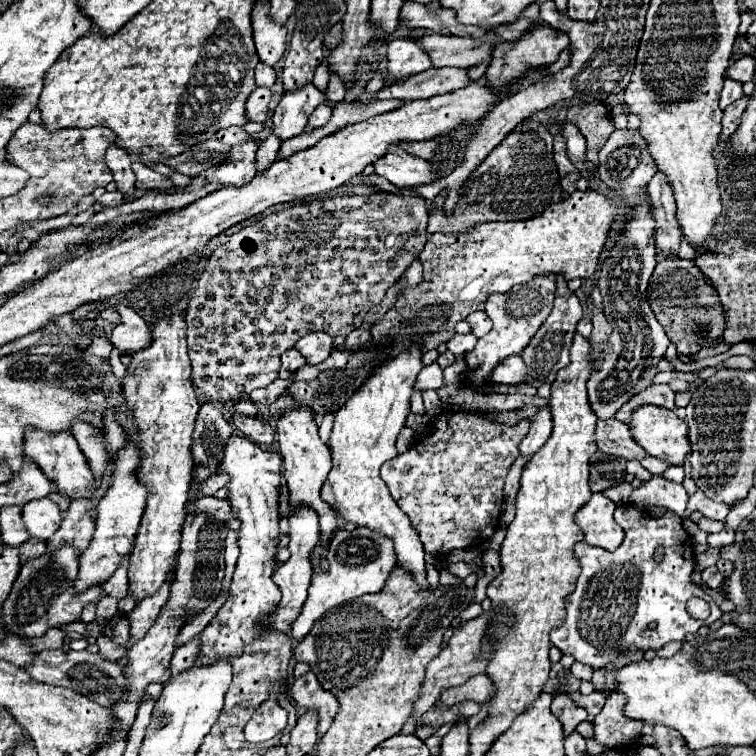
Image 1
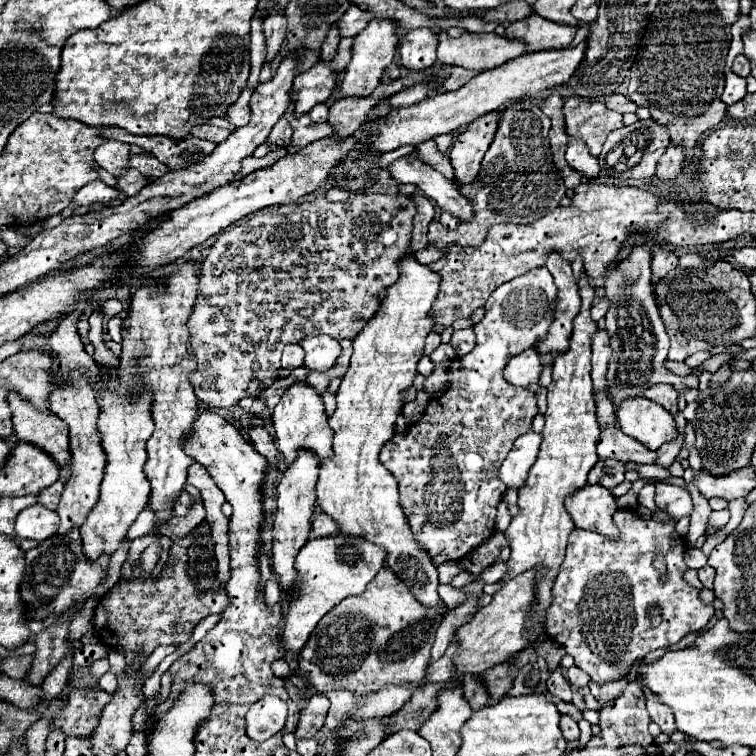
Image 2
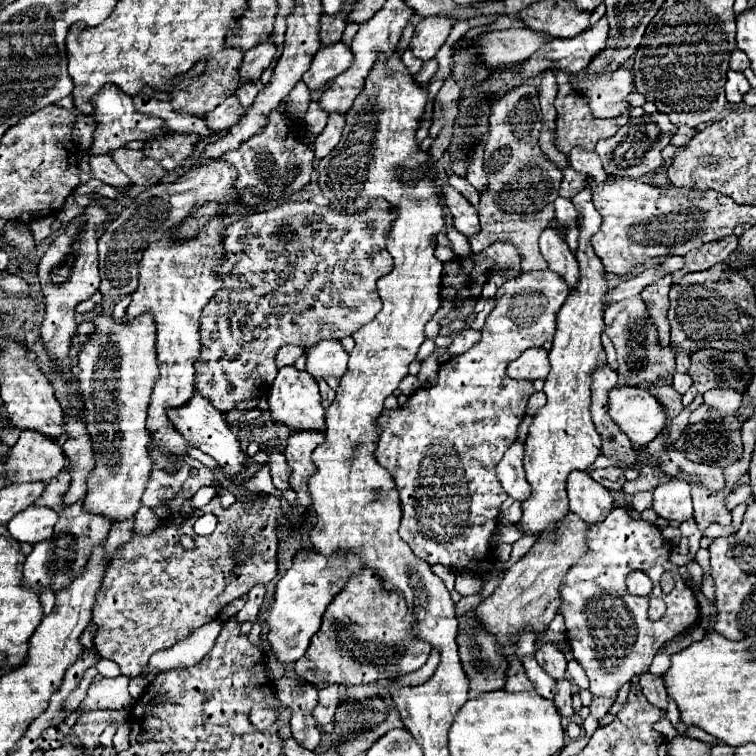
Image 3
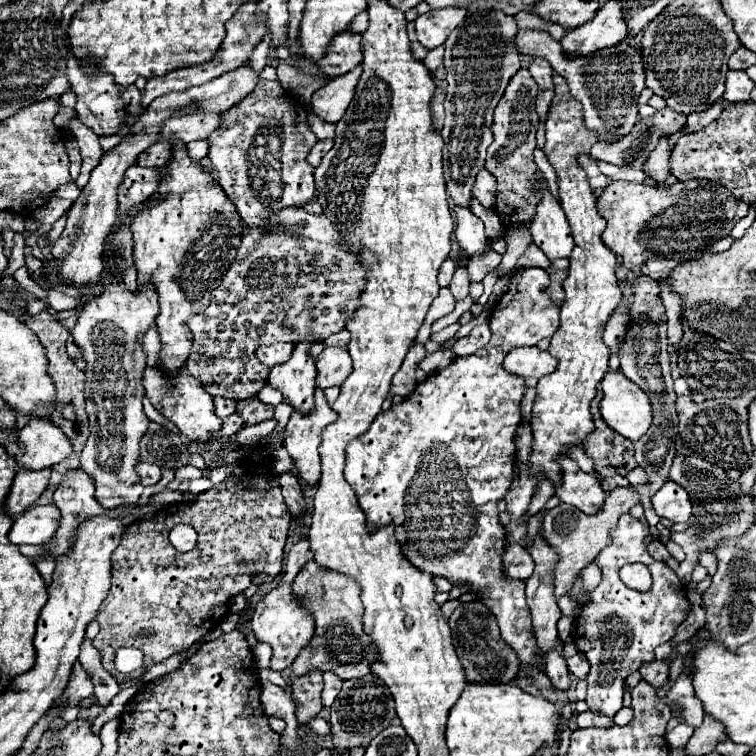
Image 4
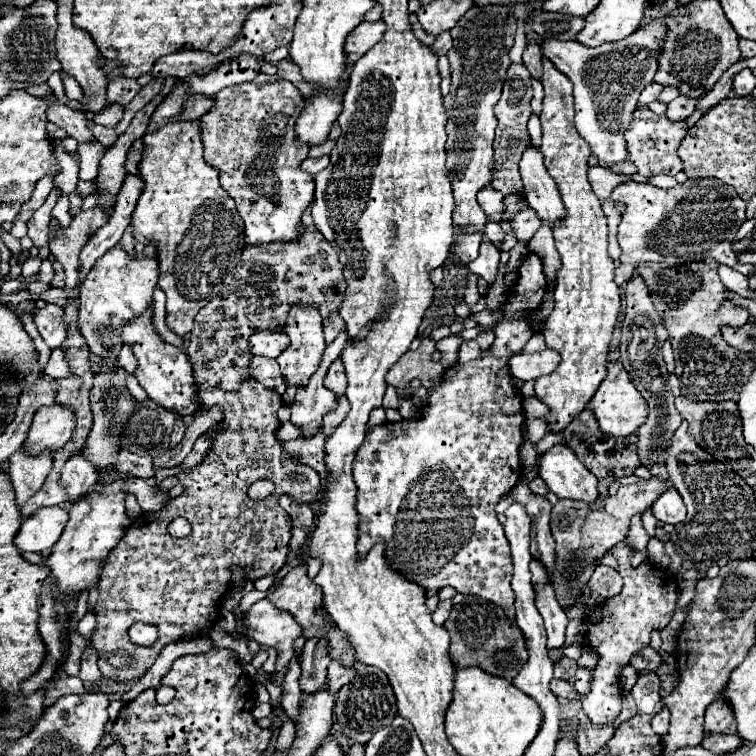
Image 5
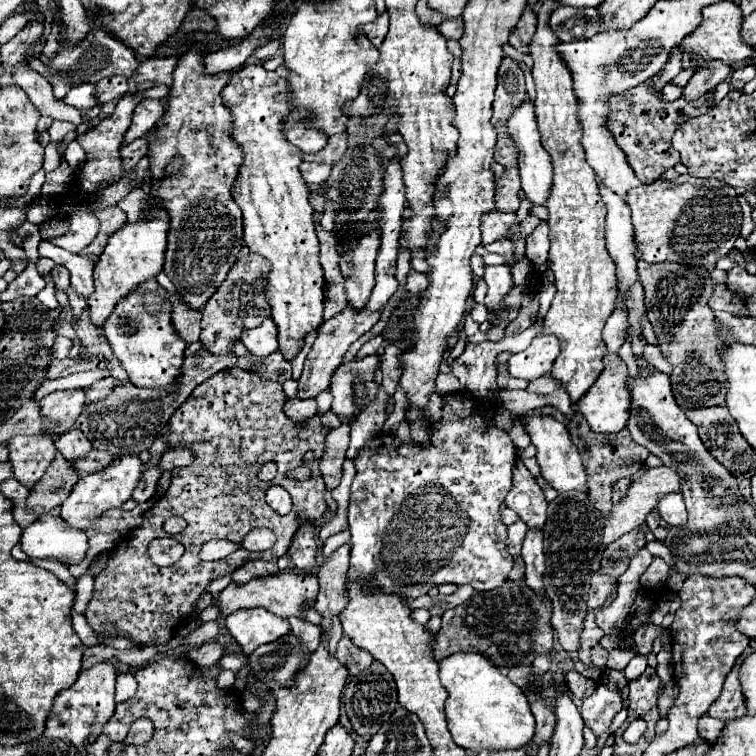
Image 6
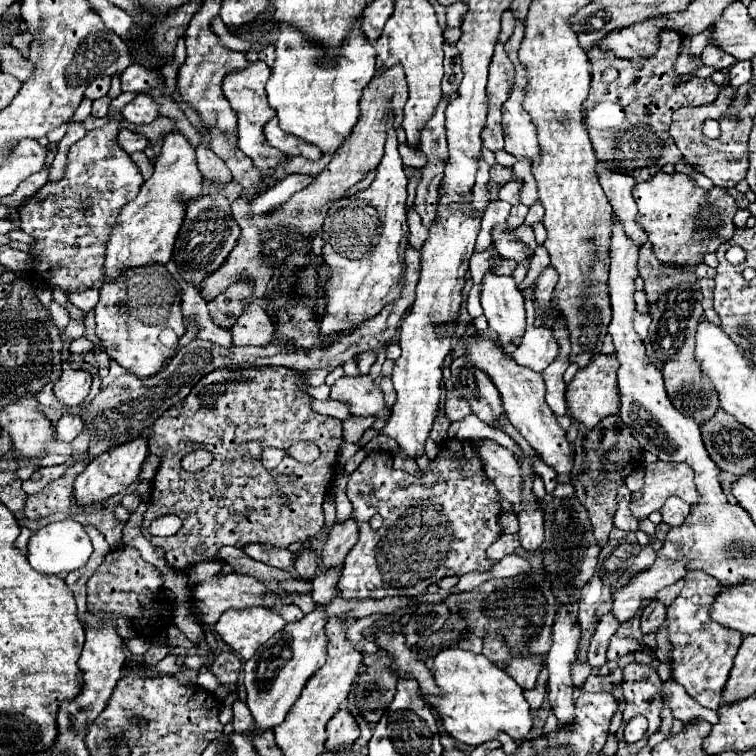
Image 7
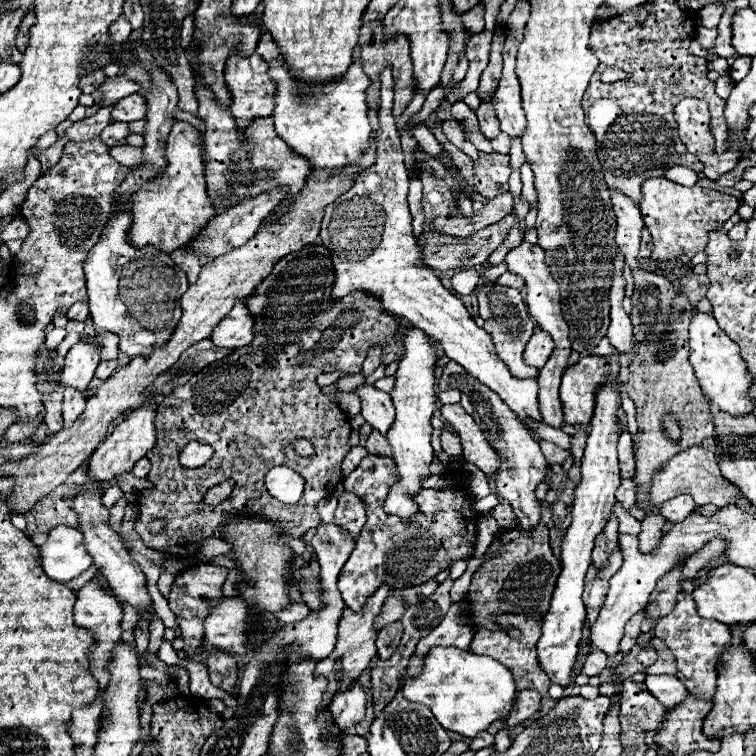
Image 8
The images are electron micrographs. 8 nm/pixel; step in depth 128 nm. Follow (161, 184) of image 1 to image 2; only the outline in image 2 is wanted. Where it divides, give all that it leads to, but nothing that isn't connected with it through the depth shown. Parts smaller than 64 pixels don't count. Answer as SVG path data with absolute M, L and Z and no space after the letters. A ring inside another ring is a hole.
M126 168L118 178L116 178L116 188L126 194L126 196L136 196L144 186L146 186L146 178L134 170L134 168Z

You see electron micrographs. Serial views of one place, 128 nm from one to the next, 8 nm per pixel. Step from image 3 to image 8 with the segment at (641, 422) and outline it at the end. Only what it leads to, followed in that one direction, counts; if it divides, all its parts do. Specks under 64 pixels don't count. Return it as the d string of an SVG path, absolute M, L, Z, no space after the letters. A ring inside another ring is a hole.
M584 356L574 366L568 366L562 376L560 400L566 424L586 426L594 412L594 394L606 382L608 370L602 356Z

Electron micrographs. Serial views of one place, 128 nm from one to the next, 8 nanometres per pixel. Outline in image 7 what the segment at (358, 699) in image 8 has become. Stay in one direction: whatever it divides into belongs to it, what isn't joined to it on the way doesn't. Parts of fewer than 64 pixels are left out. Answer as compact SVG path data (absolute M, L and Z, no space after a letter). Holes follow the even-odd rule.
M340 708L340 710L332 716L332 720L330 720L326 732L328 732L328 740L326 740L326 748L328 748L328 750L338 750L338 748L342 748L342 746L350 746L350 744L354 744L354 742L358 740L358 736L360 736L358 722L356 722L356 718L350 714L350 710L346 710L346 708Z

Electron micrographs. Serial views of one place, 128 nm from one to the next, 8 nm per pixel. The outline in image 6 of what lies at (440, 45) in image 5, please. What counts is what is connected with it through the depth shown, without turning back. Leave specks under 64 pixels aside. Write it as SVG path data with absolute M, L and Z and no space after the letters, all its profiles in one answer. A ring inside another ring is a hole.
M458 16L458 18L446 18L446 20L438 26L438 30L440 30L446 38L460 40L460 36L462 36L462 18L460 18L460 16Z

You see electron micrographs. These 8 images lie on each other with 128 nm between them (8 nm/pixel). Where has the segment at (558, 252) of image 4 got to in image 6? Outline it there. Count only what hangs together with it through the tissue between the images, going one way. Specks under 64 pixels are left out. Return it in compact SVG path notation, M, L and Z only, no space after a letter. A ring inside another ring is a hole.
M526 98L514 112L510 114L508 120L508 132L510 138L514 140L514 146L518 148L518 168L520 168L520 178L522 178L522 190L524 194L534 202L534 204L546 204L550 182L552 182L552 164L548 152L540 144L540 132L534 120L534 104L530 98Z

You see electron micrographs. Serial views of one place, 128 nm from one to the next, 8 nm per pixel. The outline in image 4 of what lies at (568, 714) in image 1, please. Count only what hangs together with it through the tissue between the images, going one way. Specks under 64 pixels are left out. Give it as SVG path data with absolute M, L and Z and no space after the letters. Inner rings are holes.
M542 530L532 540L532 546L528 546L528 552L534 558L536 568L534 568L534 574L526 580L526 600L528 600L530 612L532 612L532 626L534 626L534 632L536 632L538 648L542 652L548 652L558 642L556 622L562 616L560 608L556 604L556 596L554 596L554 564L558 564L558 554L554 552L554 548L550 548L550 544L546 544L546 540L542 536Z

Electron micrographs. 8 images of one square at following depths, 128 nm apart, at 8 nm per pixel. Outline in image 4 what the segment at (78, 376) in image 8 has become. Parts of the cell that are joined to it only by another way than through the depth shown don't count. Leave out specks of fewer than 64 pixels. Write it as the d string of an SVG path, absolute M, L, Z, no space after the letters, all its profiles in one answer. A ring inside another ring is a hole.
M32 418L18 436L18 466L40 470L62 462L70 452L72 444L66 434L50 420Z

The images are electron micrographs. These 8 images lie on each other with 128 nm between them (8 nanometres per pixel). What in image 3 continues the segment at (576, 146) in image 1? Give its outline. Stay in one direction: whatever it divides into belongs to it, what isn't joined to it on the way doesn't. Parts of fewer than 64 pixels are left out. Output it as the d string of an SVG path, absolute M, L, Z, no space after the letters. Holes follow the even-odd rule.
M574 148L570 154L568 154L568 162L574 170L590 176L594 182L602 184L606 182L606 172L602 168L602 162L598 158L596 152L586 152L586 150L580 150L580 148Z

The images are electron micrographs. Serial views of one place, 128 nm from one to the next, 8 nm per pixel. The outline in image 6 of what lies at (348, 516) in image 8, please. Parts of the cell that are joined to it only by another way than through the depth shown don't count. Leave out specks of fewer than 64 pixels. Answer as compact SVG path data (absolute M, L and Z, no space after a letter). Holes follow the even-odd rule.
M342 544L338 550L334 550L324 566L318 570L318 582L320 582L320 592L316 598L314 608L322 612L322 628L328 634L328 648L330 654L336 652L336 644L342 638L342 622L340 622L340 610L348 604L346 596L346 570L348 570L348 552L350 544Z

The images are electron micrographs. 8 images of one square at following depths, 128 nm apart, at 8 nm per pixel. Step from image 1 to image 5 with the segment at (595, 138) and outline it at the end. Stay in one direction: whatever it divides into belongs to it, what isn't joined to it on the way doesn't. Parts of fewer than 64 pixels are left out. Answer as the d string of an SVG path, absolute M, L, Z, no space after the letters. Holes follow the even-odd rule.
M542 58L542 76L540 82L544 86L544 102L542 102L542 112L540 112L540 122L542 122L542 146L540 152L544 154L544 162L548 168L548 174L554 178L564 208L566 216L554 224L554 242L556 250L560 254L562 266L556 276L556 290L554 290L554 310L548 316L544 324L544 338L546 346L554 348L560 352L562 362L556 368L556 372L542 376L536 380L536 396L548 404L550 416L546 418L550 424L552 432L562 432L574 416L578 416L588 400L594 396L598 390L598 384L606 376L606 362L608 362L608 350L610 350L610 340L612 332L616 328L616 318L620 310L620 288L614 282L614 262L608 256L608 226L606 226L606 216L602 212L600 200L594 196L592 186L588 182L588 158L590 158L590 148L586 140L576 132L574 128L574 102L572 102L572 82L562 74L548 58Z

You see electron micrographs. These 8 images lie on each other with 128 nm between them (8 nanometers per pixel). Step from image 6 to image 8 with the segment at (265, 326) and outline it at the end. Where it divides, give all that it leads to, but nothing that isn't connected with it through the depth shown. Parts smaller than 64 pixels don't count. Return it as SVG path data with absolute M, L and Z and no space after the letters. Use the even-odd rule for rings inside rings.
M244 302L234 304L234 308L224 316L212 330L212 342L222 348L242 348L252 342L252 316Z

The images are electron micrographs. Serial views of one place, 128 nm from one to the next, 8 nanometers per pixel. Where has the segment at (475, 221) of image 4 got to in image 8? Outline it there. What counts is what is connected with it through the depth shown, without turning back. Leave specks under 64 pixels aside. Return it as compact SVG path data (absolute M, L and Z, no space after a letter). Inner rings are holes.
M490 284L490 286L482 288L482 292L478 294L478 304L480 304L480 316L484 318L484 330L492 336L492 342L496 346L498 356L510 368L512 376L518 376L520 380L536 378L538 368L528 366L522 358L524 348L534 332L534 322L530 318L530 312L526 308L522 294L518 290L512 290L512 288L500 288L496 284Z

